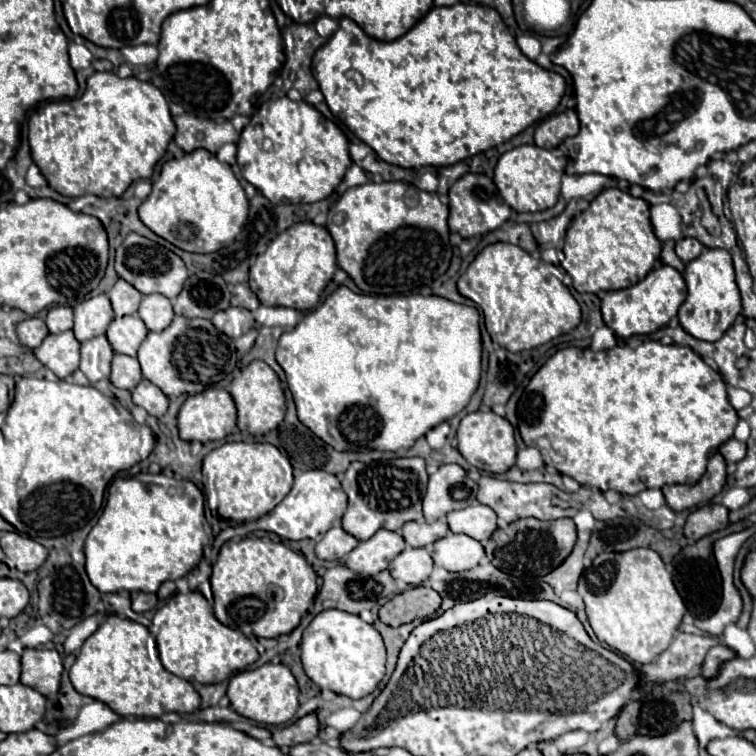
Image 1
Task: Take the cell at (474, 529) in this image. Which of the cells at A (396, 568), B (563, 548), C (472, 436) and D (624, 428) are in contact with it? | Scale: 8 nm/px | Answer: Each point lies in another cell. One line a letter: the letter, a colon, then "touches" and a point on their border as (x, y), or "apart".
A: apart
B: touches (491, 536)
C: apart
D: apart

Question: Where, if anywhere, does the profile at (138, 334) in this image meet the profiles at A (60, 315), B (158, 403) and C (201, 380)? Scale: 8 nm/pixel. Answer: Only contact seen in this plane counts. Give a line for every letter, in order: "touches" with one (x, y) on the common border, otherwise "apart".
A: apart
B: apart
C: touches (141, 343)

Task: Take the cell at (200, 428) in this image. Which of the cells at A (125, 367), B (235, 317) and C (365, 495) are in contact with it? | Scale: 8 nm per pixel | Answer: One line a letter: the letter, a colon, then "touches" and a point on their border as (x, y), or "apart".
A: apart
B: apart
C: apart

